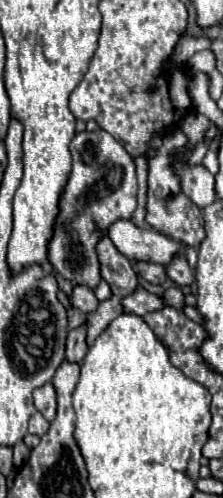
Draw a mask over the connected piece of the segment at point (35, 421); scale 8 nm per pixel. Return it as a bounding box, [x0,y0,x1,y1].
[28,413,50,437]

